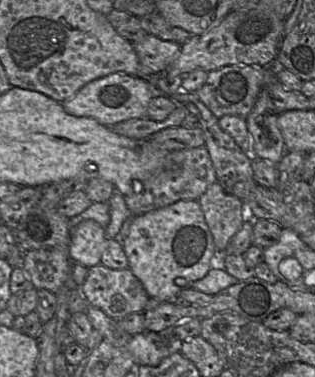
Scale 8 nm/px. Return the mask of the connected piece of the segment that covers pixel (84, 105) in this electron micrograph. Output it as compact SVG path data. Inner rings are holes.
M113 73L88 83L62 105L72 116L93 118L104 126L113 126L130 119L147 119L148 106L152 99L148 82L125 73Z

